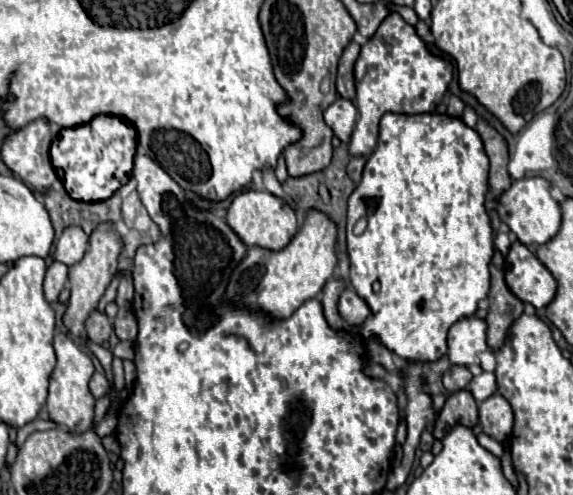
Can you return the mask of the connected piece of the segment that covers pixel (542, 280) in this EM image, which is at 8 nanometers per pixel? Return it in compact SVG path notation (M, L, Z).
M522 242L510 246L504 278L512 294L534 308L546 308L556 294L554 276Z

